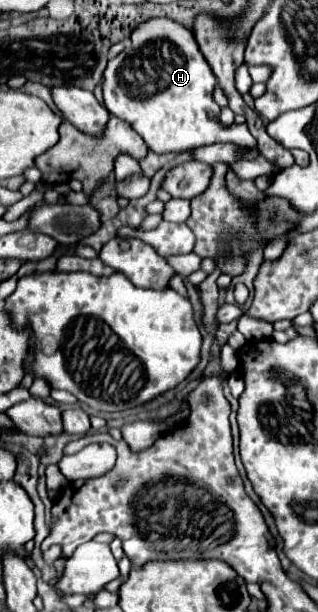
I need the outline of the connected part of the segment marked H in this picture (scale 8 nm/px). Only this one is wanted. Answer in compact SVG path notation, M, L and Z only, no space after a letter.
M152 17L148 21L138 23L130 33L130 45L108 61L102 87L106 109L112 115L128 121L132 129L136 129L136 133L142 135L148 149L156 153L182 153L192 147L212 143L234 143L242 149L256 149L256 139L248 131L246 123L232 123L228 127L220 123L220 105L212 99L216 77L208 67L208 61L204 61L194 33L172 19Z

